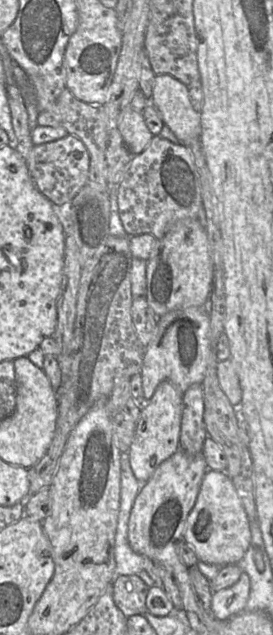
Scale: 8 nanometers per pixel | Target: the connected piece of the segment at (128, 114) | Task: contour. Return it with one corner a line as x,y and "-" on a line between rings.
128,106
119,116
117,128
132,156
143,152
154,135
148,129
143,112

